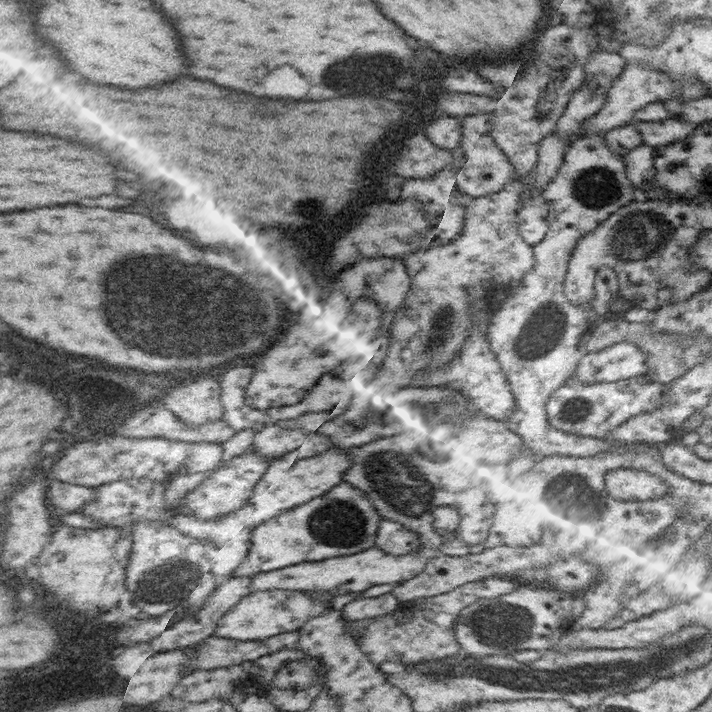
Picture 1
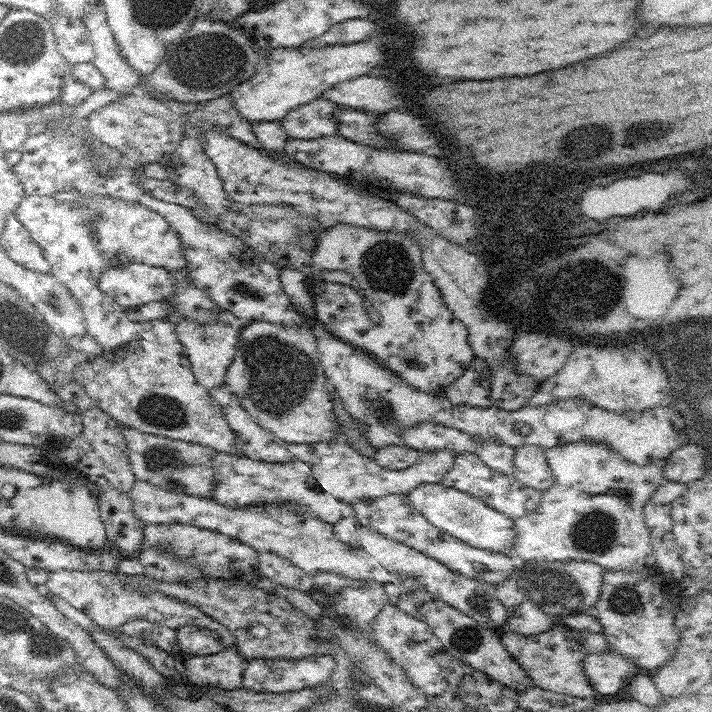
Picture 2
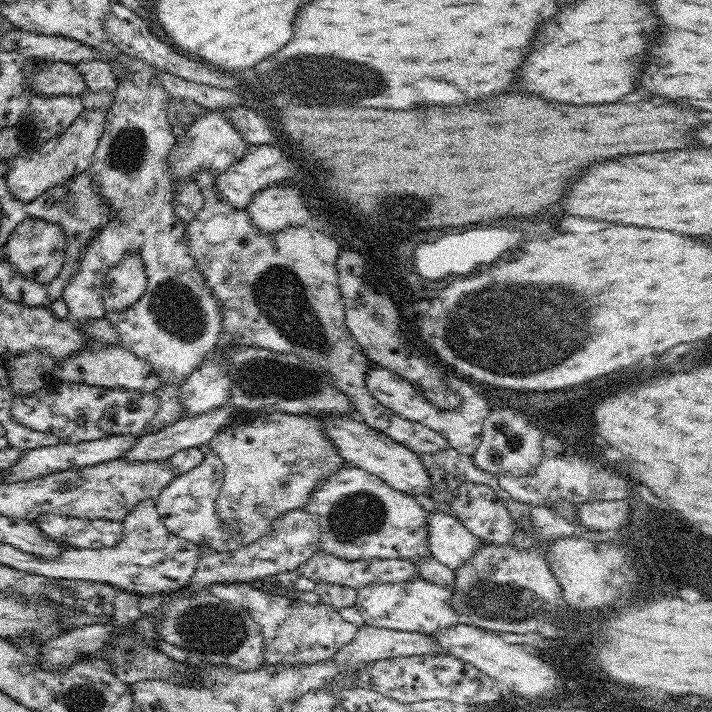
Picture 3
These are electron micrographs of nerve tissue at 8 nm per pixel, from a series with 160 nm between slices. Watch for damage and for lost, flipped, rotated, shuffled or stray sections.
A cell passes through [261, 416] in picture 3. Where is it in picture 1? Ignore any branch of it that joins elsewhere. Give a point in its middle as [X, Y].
[410, 475]

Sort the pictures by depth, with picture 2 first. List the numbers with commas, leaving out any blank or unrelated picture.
2, 1, 3

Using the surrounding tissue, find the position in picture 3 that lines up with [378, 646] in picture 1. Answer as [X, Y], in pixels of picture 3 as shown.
[321, 654]

